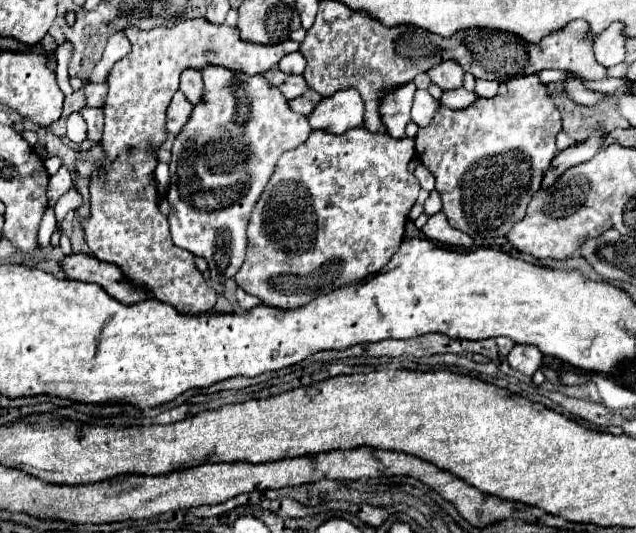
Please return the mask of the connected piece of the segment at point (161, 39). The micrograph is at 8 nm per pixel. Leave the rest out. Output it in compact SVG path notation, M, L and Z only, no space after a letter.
M203 17L151 31L125 27L123 33L131 43L131 53L119 59L107 77L109 91L107 103L103 105L105 133L101 139L105 157L95 163L89 183L91 213L83 221L85 241L97 259L115 263L137 289L141 287L157 301L169 303L185 315L209 313L215 307L217 293L195 267L193 253L171 241L169 221L157 207L155 167L159 163L157 151L167 141L165 113L185 69L201 71L207 65L219 65L231 71L259 75L275 67L283 55L297 51L299 43L287 41L275 47L243 43L237 27L225 23L213 25Z

